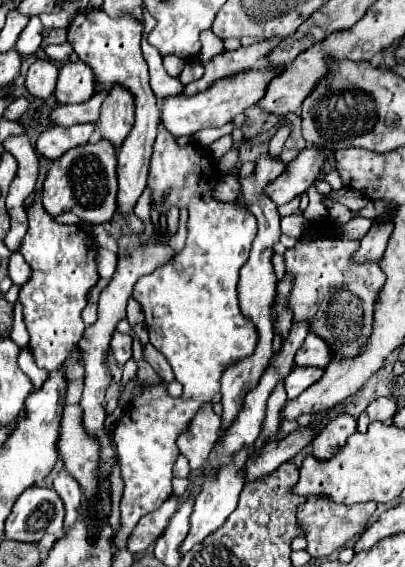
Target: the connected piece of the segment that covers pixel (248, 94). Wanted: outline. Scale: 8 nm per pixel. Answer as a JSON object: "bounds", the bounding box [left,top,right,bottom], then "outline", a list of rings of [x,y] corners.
{"bounds":[161,66,281,136],"outline":[[[263,66],[263,68],[239,72],[233,78],[219,80],[209,90],[195,94],[195,96],[181,96],[181,94],[167,96],[167,98],[163,98],[161,124],[173,136],[193,136],[197,130],[203,130],[209,126],[223,126],[223,124],[235,120],[237,114],[241,114],[245,108],[257,104],[257,100],[263,98],[267,84],[271,82],[273,76],[277,76],[277,72],[281,72],[281,70],[265,70],[265,66]]]}

